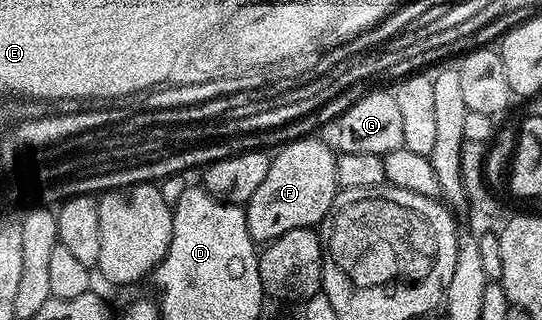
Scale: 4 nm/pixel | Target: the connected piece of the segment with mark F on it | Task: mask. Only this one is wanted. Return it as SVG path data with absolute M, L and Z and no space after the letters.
M317 137L296 139L284 144L272 156L271 166L267 169L267 177L263 177L259 189L255 189L255 193L251 193L248 203L244 204L247 229L251 233L254 243L264 245L275 237L283 237L283 233L291 233L291 229L316 228L325 220L325 214L331 209L339 190L337 155L334 148L328 142L326 143L320 143Z

